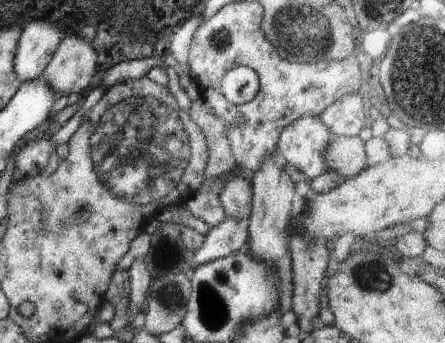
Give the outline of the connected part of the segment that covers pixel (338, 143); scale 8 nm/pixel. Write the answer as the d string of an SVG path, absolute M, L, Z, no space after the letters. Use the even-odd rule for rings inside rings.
M337 137L325 150L326 170L336 171L344 178L355 177L367 164L365 141L360 137Z

